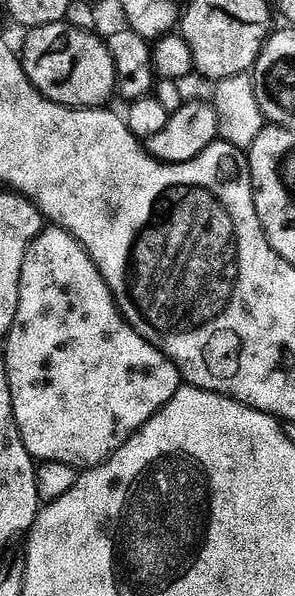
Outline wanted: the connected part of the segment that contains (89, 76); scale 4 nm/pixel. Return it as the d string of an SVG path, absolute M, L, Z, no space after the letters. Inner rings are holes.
M68 21L56 22L50 26L38 26L30 29L25 38L25 51L20 51L19 57L25 67L25 74L44 98L58 102L60 106L74 108L101 108L119 86L117 61L112 51L104 41L96 38L93 30L80 30L70 25Z

